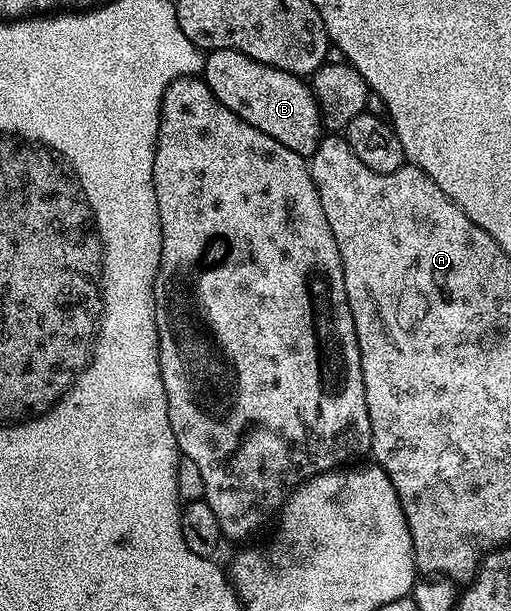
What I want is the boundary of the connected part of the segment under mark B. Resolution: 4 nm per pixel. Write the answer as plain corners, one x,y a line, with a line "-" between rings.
213,50
204,59
202,77
210,92
214,92
217,100
226,108
230,108
230,112
246,120
246,124
266,132
266,136
274,136
278,144
286,144
286,148
298,152
303,158
311,159
322,137
320,106
312,95
311,85
301,75
282,72
237,50

